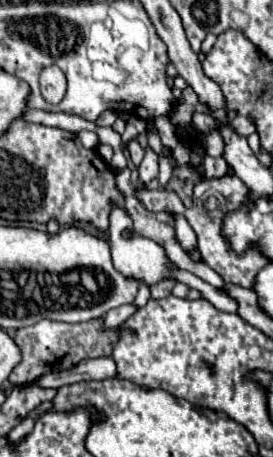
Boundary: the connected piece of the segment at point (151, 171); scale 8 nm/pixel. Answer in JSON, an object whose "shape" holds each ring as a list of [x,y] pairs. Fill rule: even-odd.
{"shape":[[[150,147],[146,149],[146,155],[144,155],[138,171],[140,171],[140,181],[144,181],[144,183],[150,183],[152,179],[158,177],[158,155]]]}

